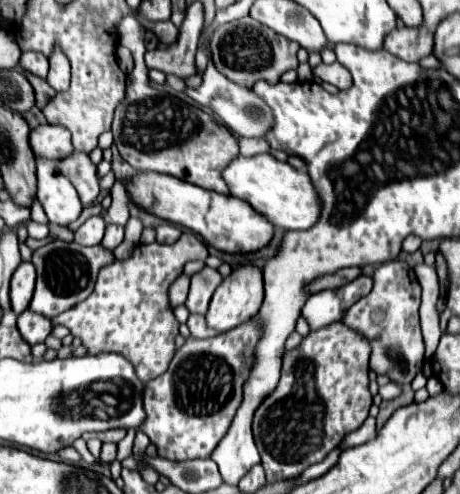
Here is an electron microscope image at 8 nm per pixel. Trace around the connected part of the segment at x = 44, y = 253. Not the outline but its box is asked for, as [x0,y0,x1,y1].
[29,240,113,318]

